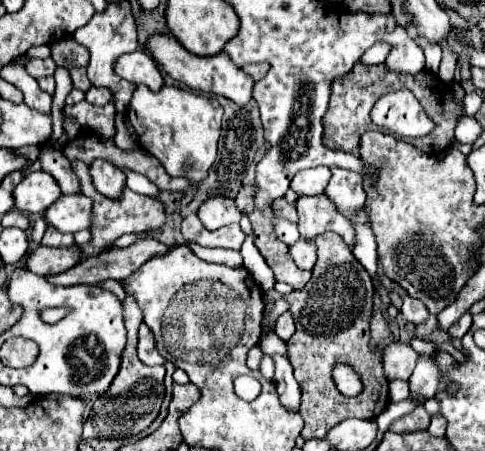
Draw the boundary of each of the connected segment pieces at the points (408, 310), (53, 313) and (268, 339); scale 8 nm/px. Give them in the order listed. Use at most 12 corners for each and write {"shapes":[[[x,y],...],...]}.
{"shapes":[[[410,296],[404,298],[402,316],[412,324],[428,320],[426,306]],[[46,308],[46,324],[56,324],[70,314],[68,308]],[[274,334],[260,340],[264,354],[286,354],[286,344]]]}

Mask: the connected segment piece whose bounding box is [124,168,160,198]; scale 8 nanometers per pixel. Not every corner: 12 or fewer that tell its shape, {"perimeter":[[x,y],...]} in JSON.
{"perimeter":[[130,168],[126,172],[126,186],[134,192],[156,198],[160,188]]}

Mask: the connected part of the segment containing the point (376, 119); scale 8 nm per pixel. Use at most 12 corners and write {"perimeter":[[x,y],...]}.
{"perimeter":[[410,90],[382,96],[372,122],[418,138],[434,124]]}

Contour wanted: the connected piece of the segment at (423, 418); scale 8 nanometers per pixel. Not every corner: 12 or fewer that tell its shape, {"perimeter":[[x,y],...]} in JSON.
{"perimeter":[[424,406],[392,422],[390,432],[416,432],[430,426]]}

